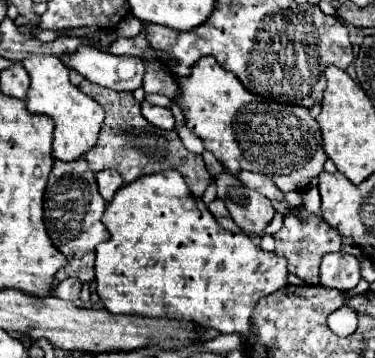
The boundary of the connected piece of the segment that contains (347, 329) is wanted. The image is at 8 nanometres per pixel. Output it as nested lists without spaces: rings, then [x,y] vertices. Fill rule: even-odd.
[[[347,305],[330,314],[327,318],[328,327],[340,337],[348,337],[356,331],[357,317],[352,308]]]

